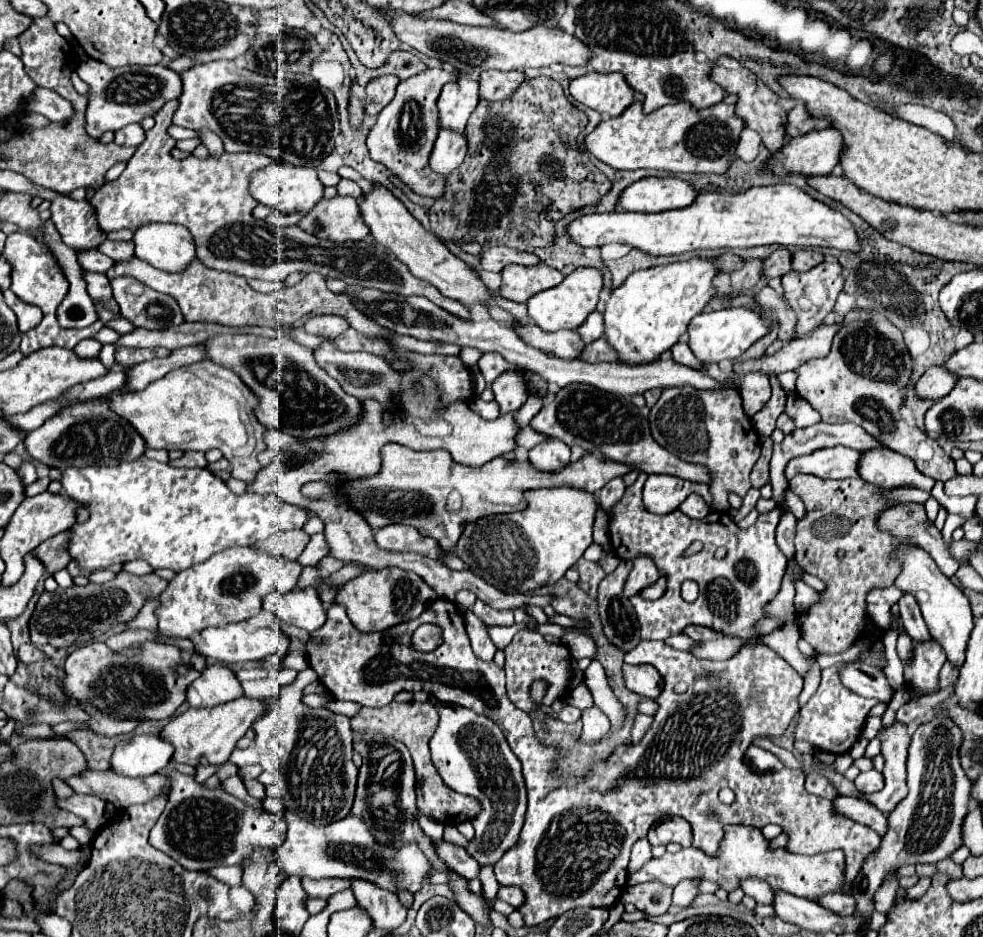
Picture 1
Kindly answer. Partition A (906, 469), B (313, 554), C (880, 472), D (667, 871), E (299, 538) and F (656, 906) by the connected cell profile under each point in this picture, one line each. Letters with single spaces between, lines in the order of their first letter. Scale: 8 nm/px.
A C
B
D
E
F

